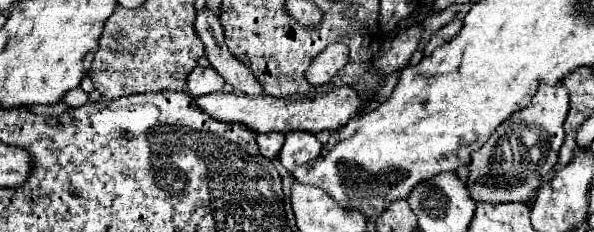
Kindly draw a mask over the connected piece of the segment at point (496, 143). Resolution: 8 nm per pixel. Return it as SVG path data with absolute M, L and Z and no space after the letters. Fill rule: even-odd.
M563 84L539 86L537 94L527 108L515 112L507 122L515 122L515 146L507 142L507 126L499 126L495 134L473 154L469 164L471 174L467 188L475 202L527 202L531 190L539 186L541 178L549 174L551 166L557 162L557 152L563 144L565 132L563 122L569 112L569 94ZM487 178L487 186L483 186Z

